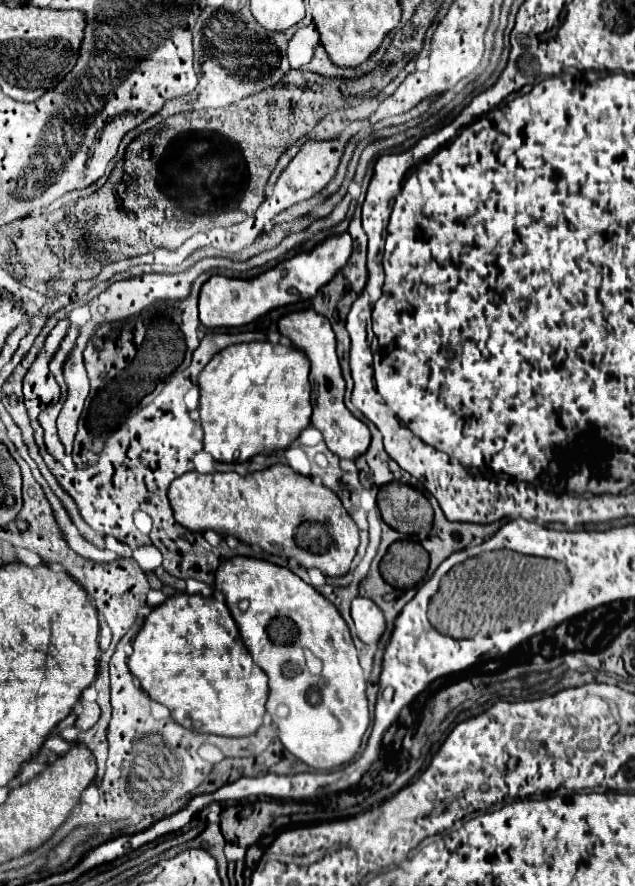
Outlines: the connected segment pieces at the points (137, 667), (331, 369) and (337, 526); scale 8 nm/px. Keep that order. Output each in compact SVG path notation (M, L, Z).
M186 592L170 596L164 604L152 608L150 616L144 620L142 630L138 632L138 636L136 636L136 640L134 640L132 646L134 646L134 654L128 658L128 668L130 668L130 672L140 680L142 690L144 690L154 702L164 704L164 706L170 710L172 718L174 718L178 724L182 724L184 728L194 730L194 732L202 732L202 734L218 734L218 736L250 736L250 734L254 734L254 732L260 728L262 716L264 716L264 712L266 712L264 706L266 706L266 698L268 698L268 676L266 676L266 672L262 672L262 670L254 664L250 652L246 650L246 646L244 646L244 642L242 642L242 636L240 636L240 632L238 632L238 626L236 626L236 622L232 620L230 610L226 608L226 602L224 602L222 598L218 598L218 596L208 596L208 598L204 598L202 594L186 594Z
M302 310L302 312L290 312L278 322L278 330L282 336L290 338L290 342L304 350L304 354L310 358L310 384L312 384L312 426L318 428L324 436L326 446L340 458L356 460L362 456L368 446L370 446L370 430L368 426L354 418L352 412L344 406L344 392L346 392L346 382L342 378L340 370L340 360L336 356L336 338L330 326L330 320L326 316L314 312L314 310Z
M274 464L244 478L240 478L240 474L236 472L186 472L170 484L168 500L172 504L174 518L192 532L214 530L222 536L232 534L246 544L258 544L270 554L296 558L298 564L304 568L318 568L324 576L344 576L350 570L350 562L358 548L358 526L348 516L338 496L330 488L314 484L310 476L302 476L286 464Z

